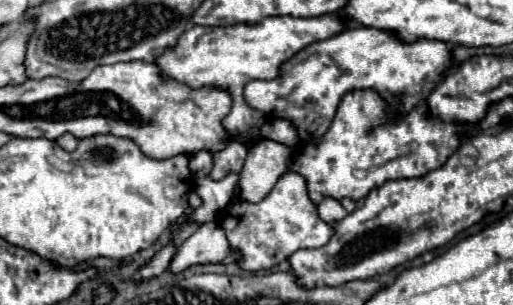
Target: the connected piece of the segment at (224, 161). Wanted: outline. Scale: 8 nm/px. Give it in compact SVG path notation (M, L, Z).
M238 141L230 143L224 151L216 153L214 159L214 167L210 171L210 179L212 181L220 181L224 179L228 173L240 173L244 167L244 159L246 159L246 147Z

